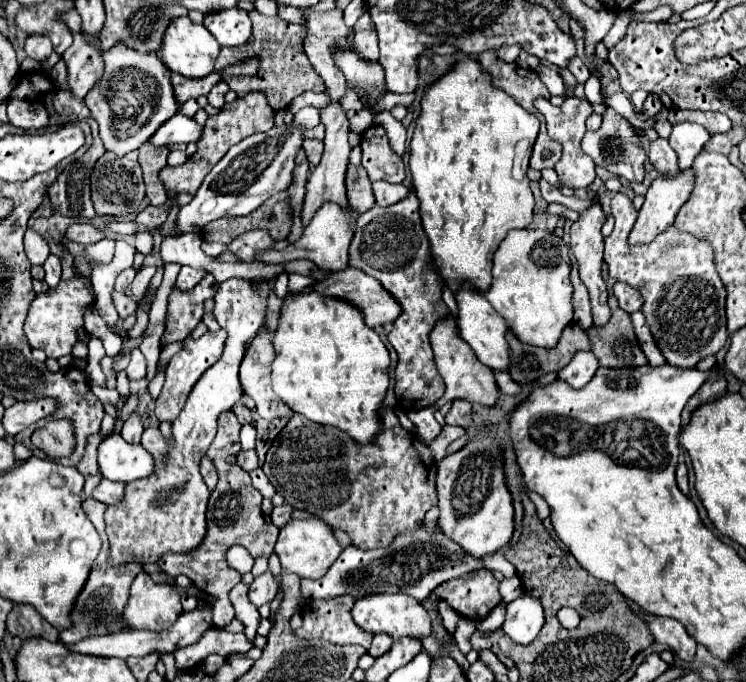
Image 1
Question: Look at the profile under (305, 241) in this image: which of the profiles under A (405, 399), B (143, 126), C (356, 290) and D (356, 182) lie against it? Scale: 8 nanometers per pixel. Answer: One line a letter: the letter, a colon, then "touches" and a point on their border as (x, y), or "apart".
A: touches (351, 239)
B: apart
C: touches (341, 269)
D: touches (354, 210)

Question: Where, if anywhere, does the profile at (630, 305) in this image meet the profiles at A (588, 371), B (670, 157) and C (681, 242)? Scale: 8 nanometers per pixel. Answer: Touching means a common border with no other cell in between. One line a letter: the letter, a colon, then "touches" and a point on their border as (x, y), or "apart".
A: apart
B: apart
C: touches (636, 289)

